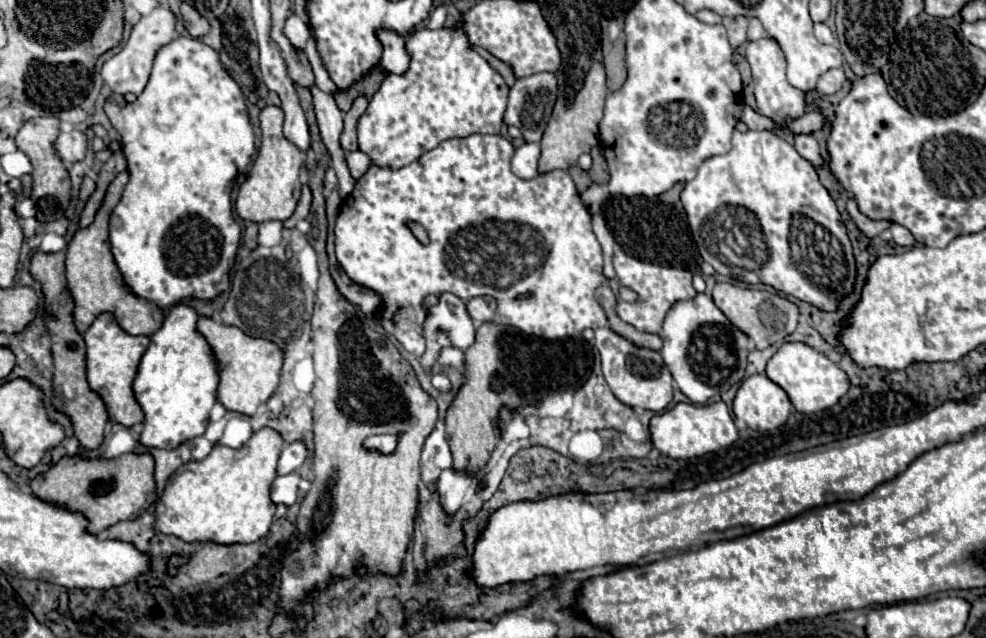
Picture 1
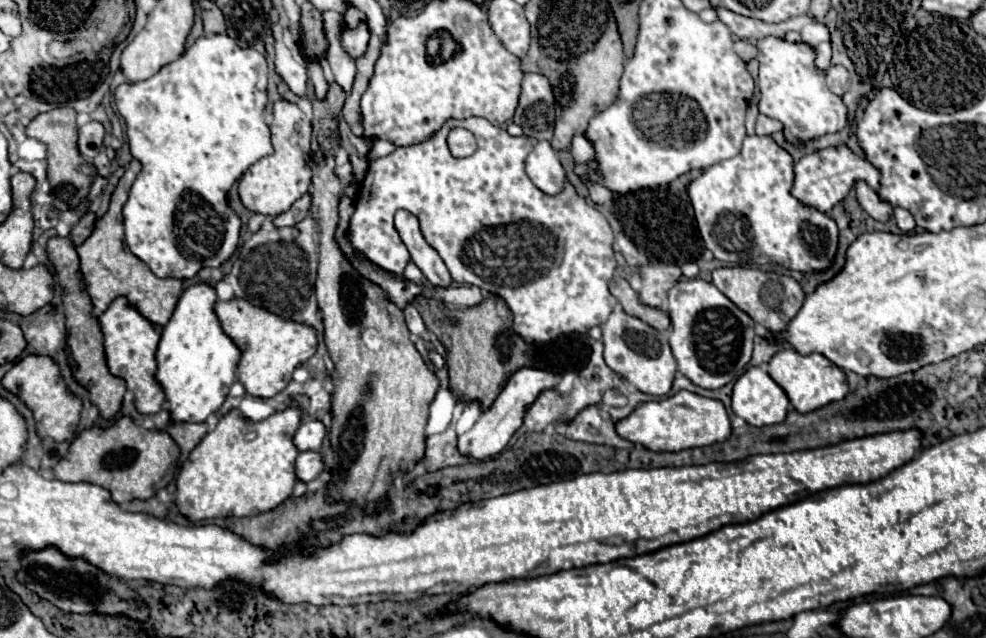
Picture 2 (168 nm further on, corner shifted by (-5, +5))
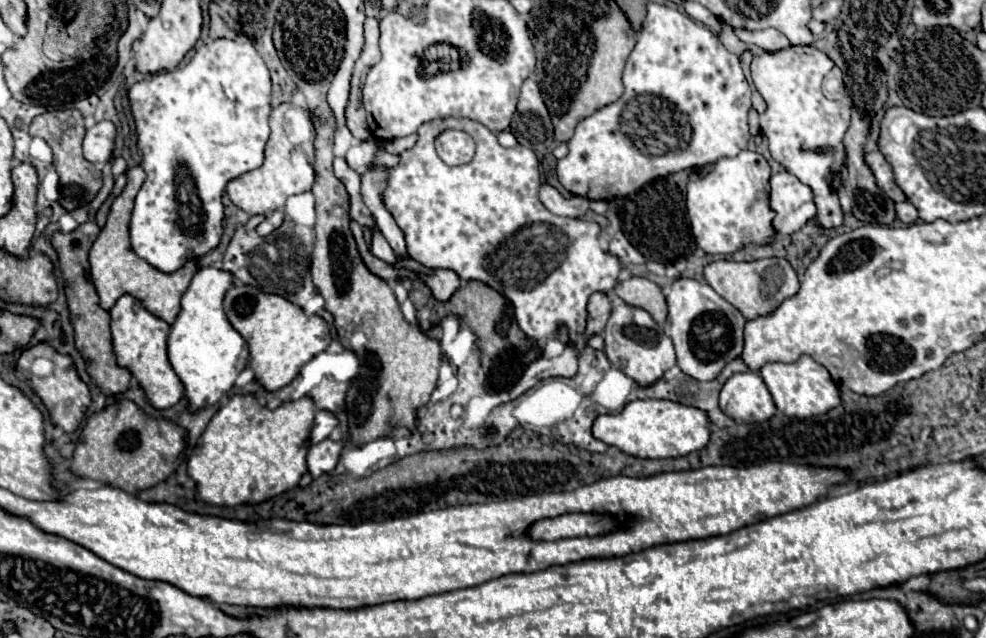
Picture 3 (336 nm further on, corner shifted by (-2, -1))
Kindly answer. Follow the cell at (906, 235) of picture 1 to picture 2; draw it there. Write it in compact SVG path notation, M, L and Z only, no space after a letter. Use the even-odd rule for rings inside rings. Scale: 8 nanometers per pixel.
M894 208L894 218L896 218L896 224L902 232L912 232L916 228L916 222L914 222L912 214L904 208Z

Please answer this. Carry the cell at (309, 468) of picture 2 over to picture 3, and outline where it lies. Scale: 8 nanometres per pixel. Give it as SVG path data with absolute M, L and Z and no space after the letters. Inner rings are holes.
M323 440L323 442L315 444L315 446L311 446L309 452L307 452L309 474L313 478L319 478L321 474L331 472L337 466L341 448L343 448L343 444L341 442L333 442L333 440Z

